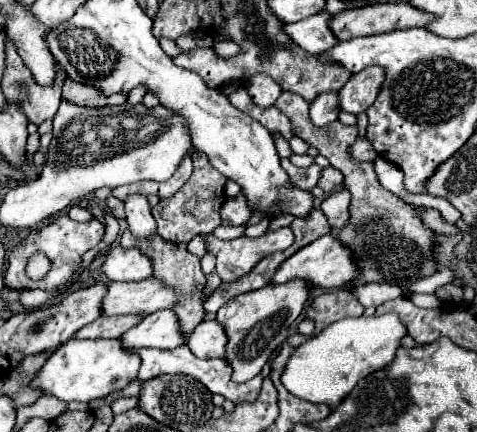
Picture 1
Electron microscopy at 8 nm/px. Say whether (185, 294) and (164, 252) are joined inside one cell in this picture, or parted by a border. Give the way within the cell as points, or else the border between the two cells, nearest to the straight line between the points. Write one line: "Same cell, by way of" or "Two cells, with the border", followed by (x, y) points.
Same cell, by way of (179, 272)

